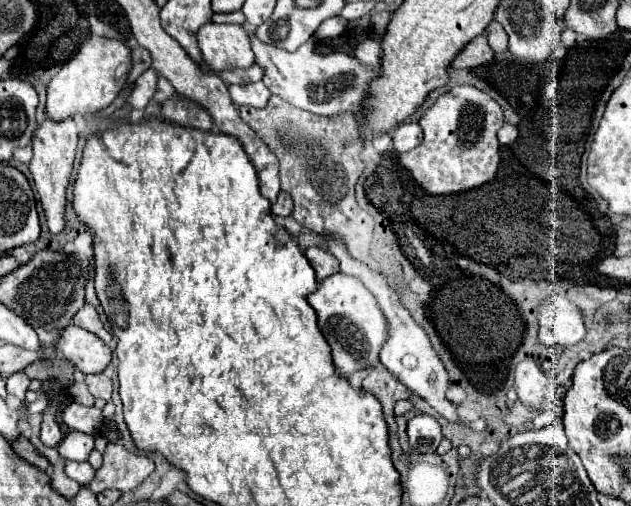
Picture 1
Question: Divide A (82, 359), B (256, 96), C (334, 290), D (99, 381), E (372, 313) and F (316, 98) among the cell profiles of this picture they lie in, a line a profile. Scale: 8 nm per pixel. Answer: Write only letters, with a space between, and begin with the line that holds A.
A
B
C E
D
F

